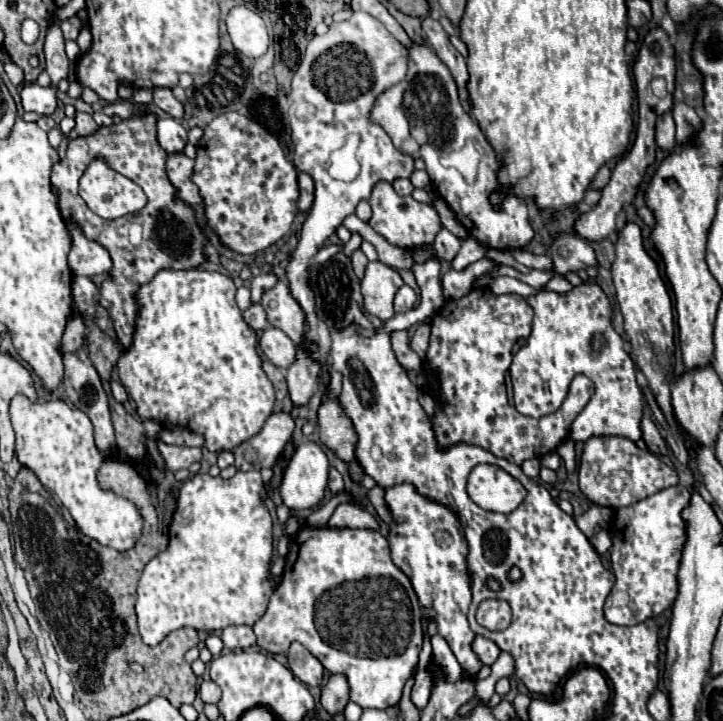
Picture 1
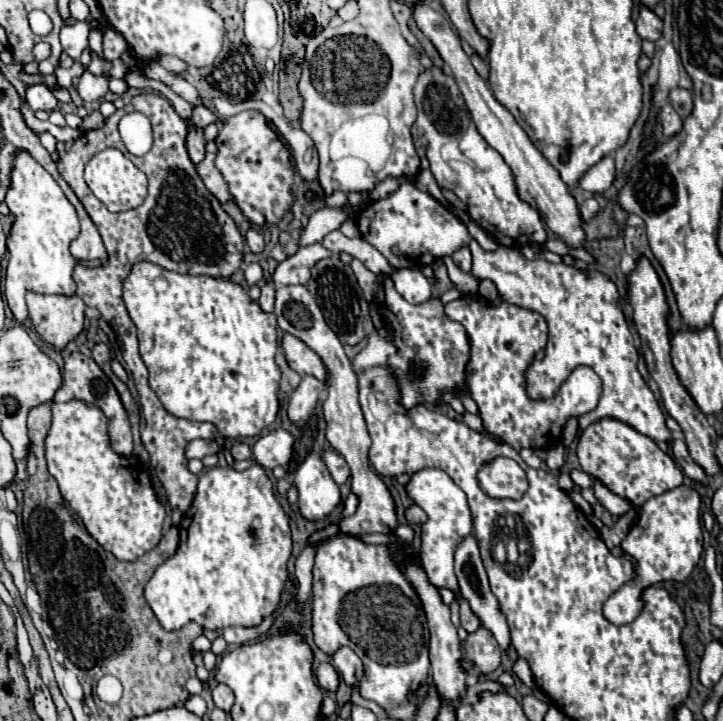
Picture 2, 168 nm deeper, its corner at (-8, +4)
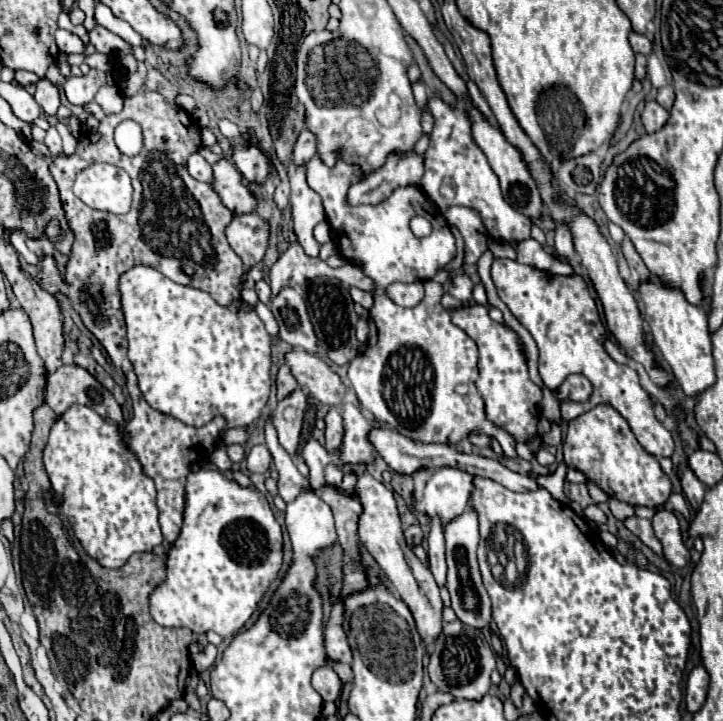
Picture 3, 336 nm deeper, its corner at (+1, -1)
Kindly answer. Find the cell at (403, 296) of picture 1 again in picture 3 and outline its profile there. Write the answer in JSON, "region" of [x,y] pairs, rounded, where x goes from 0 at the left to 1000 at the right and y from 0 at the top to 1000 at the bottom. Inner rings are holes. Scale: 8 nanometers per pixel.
{"region":[[[545,391],[542,397],[537,397],[534,411],[550,424],[575,424],[586,413],[586,397],[584,391]]]}

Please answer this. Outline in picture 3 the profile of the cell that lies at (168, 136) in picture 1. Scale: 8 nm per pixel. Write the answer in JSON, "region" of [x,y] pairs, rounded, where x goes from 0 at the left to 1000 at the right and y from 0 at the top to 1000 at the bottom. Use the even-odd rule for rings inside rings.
{"region":[[[274,211],[260,219],[257,230],[260,230],[260,239],[263,239],[266,247],[271,247],[277,252],[288,252],[288,255],[293,252],[293,233],[290,233],[290,227]]]}

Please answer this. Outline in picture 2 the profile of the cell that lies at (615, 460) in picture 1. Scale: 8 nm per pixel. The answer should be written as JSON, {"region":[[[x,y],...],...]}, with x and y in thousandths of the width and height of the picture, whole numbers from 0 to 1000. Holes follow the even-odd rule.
{"region":[[[845,578],[828,581],[804,598],[798,612],[798,634],[809,656],[828,664],[842,681],[873,695],[878,703],[887,703],[900,689],[909,689],[945,670],[945,653],[920,626],[909,620],[903,609]]]}

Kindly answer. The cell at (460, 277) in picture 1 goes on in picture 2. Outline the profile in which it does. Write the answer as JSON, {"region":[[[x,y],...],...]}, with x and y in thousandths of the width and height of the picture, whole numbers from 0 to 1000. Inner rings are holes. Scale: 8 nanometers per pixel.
{"region":[[[654,334],[654,373],[660,387],[679,387],[698,420],[734,429],[754,440],[759,454],[759,473],[754,481],[754,495],[737,501],[729,512],[729,545],[737,553],[765,551],[776,528],[801,509],[817,509],[833,528],[833,546],[823,570],[801,578],[801,595],[809,595],[820,584],[834,578],[856,581],[884,601],[906,612],[928,612],[928,598],[920,589],[917,570],[887,517],[881,515],[881,484],[870,451],[853,423],[851,393],[828,379],[826,373],[798,373],[781,365],[759,365],[754,359],[726,359],[710,343],[690,343],[676,351]]]}

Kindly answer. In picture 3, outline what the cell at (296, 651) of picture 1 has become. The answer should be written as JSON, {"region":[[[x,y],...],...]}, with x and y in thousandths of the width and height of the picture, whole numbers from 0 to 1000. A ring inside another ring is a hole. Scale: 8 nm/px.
{"region":[[[456,924],[440,926],[432,935],[432,951],[448,968],[448,974],[462,974],[470,965],[470,940]]]}

